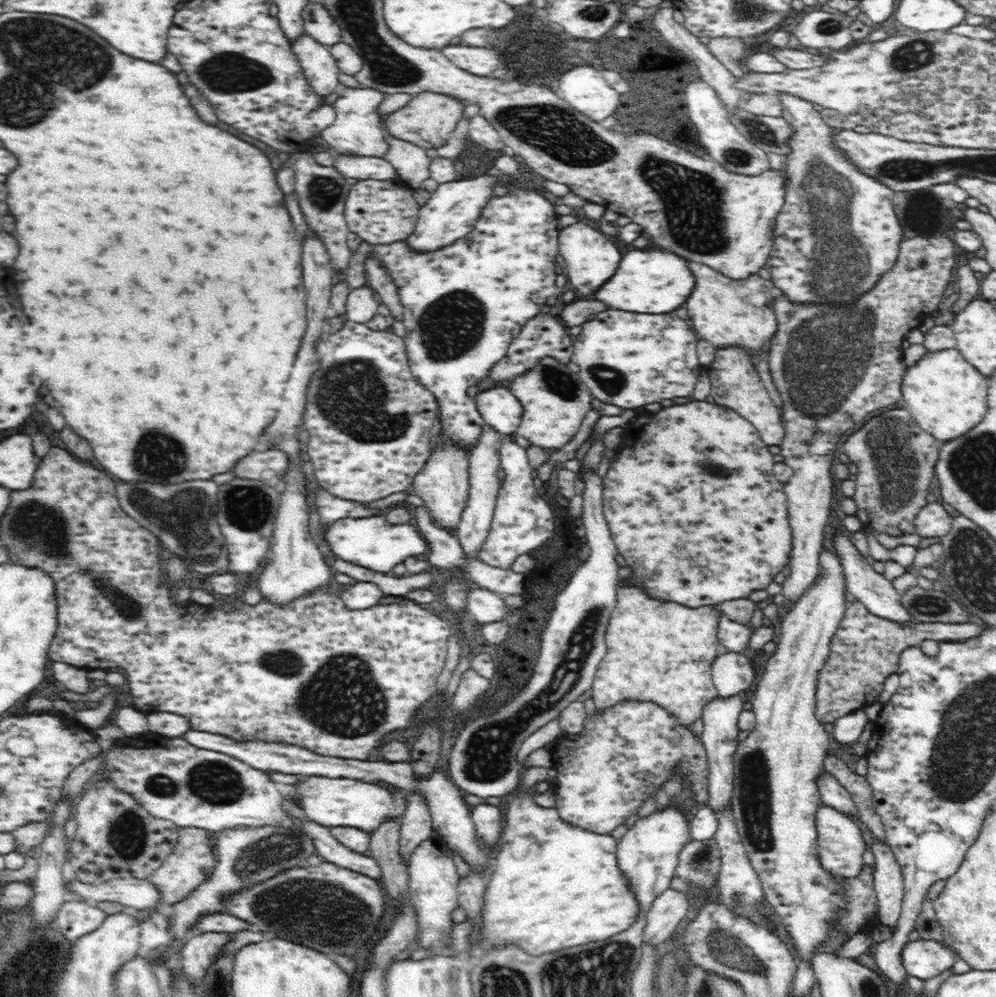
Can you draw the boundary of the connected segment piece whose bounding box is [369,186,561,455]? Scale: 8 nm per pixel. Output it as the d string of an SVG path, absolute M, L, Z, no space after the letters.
M514 188L510 190L508 196L496 196L492 198L492 206L483 209L482 216L478 218L474 230L465 236L459 238L450 246L450 248L439 248L433 251L416 251L406 240L396 241L390 244L372 245L371 254L373 260L381 265L385 270L386 276L396 285L397 296L400 297L401 305L405 308L403 315L403 325L406 327L406 335L403 337L412 375L414 375L437 399L439 407L439 415L441 422L441 436L446 443L454 443L458 447L462 447L466 453L476 444L477 437L481 433L481 427L485 425L484 419L481 417L476 407L475 400L468 397L468 387L472 385L481 386L482 380L487 378L489 368L502 358L505 358L505 351L509 348L512 340L520 334L521 326L532 318L533 315L540 313L540 308L545 304L546 300L553 294L560 295L561 290L556 288L556 270L554 270L554 256L558 254L558 216L554 212L554 206L540 194L536 194L534 190L522 190L522 188Z

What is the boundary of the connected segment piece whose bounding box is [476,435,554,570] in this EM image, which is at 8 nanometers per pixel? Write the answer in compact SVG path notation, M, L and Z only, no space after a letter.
M506 435L500 445L500 468L506 478L500 482L497 490L496 504L493 507L492 522L489 523L485 541L477 548L477 558L494 569L508 570L514 560L522 554L541 546L554 534L554 512L548 502L538 495L534 486L532 466L526 456L526 448L520 447Z

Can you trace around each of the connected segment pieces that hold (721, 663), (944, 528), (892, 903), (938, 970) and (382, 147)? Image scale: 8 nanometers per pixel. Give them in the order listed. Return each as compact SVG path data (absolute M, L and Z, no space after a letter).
M722 651L712 663L711 675L717 696L730 698L738 693L749 693L754 687L756 670L743 653Z
M927 503L916 514L914 532L922 538L942 538L950 530L952 522L953 517L941 503Z
M874 839L871 848L876 857L874 891L877 896L879 922L888 927L896 926L904 896L902 869L894 859L888 842L880 843Z
M920 938L909 942L901 956L907 974L924 981L942 974L959 960L956 952L937 939Z
M360 86L358 88L345 87L338 96L333 96L331 105L336 111L336 118L330 126L321 130L321 138L328 142L330 150L342 155L383 158L388 150L388 143L385 139L388 133L383 124L384 116L379 112L379 104L384 100L386 95L383 91Z

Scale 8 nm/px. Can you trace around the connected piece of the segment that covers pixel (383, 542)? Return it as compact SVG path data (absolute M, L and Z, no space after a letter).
M385 516L342 518L328 526L324 538L336 558L352 563L370 572L393 576L392 568L408 556L420 556L429 548L427 540L410 524L389 523Z

